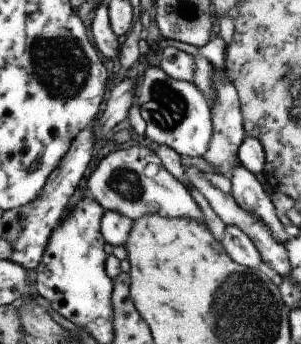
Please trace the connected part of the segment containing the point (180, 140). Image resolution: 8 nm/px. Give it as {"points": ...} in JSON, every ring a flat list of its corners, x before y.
{"points":[[151,67,135,89,146,123,145,137,149,144,168,145,181,155,202,157,206,154,213,133,212,109,203,92,193,83,169,77,160,67]]}

